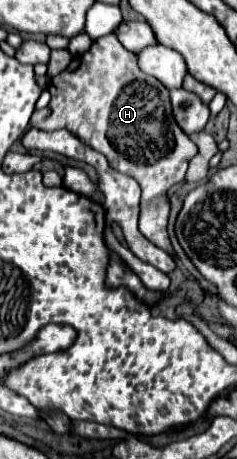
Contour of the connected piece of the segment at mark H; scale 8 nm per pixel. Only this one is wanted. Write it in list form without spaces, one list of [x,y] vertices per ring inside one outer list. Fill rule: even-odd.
[[[110,33],[96,39],[88,53],[78,55],[66,71],[52,77],[48,91],[52,95],[48,107],[32,113],[30,127],[44,131],[68,129],[76,135],[78,127],[84,123],[88,131],[82,135],[84,143],[100,151],[110,163],[118,161],[118,167],[112,169],[140,183],[140,233],[156,247],[174,255],[166,231],[170,207],[166,193],[172,185],[184,181],[188,161],[198,149],[174,121],[168,89],[160,85],[158,79],[144,75],[138,67],[136,53],[124,49],[116,35]]]

